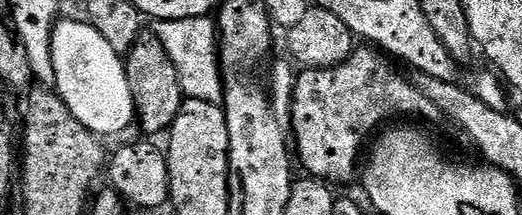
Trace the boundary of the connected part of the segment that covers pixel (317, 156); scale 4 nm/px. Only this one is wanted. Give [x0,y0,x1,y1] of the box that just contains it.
[290,47,441,182]

